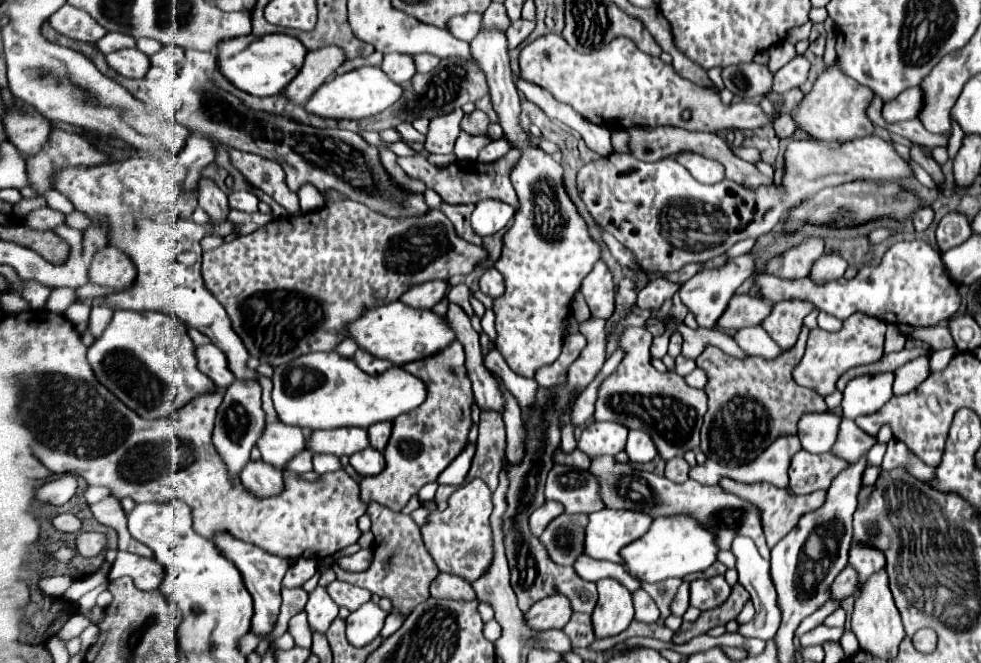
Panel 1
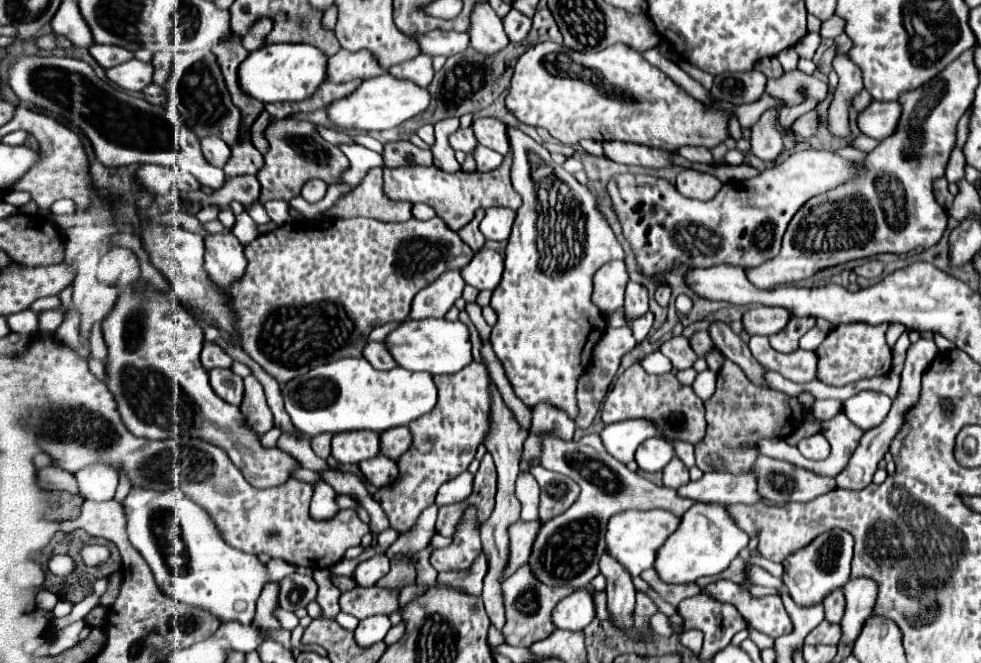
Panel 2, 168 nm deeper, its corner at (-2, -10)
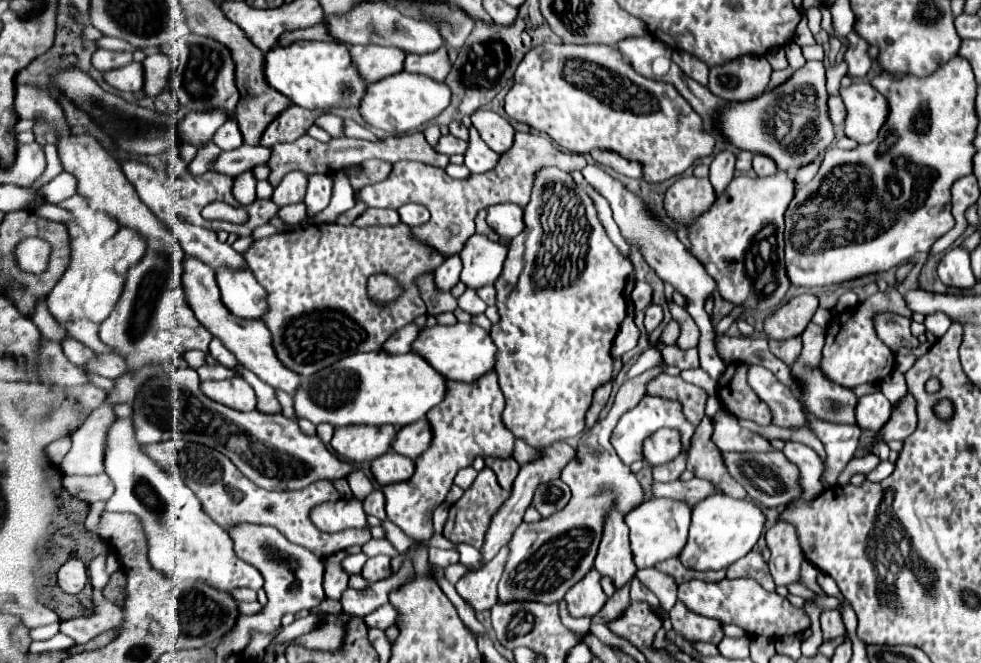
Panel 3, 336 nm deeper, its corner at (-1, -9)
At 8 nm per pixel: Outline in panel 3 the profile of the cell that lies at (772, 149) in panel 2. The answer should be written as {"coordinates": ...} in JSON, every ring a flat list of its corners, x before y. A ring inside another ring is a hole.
{"coordinates":[[754,154,752,166,758,176,770,176,776,172,776,162,772,162,772,158,768,158,764,154]]}

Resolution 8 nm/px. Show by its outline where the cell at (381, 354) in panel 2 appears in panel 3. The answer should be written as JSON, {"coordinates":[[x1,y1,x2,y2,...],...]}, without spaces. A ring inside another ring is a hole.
{"coordinates":[[408,324,408,326,396,330,396,334,392,334,392,338,388,338,388,342,384,342,382,350,386,354,406,354,406,352,410,352,410,344,416,340,418,330,420,328,414,326,414,324]]}

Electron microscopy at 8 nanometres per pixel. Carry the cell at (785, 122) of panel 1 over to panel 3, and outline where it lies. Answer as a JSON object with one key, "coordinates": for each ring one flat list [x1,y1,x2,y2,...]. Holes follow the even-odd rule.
{"coordinates":[[840,96,828,98,828,116,830,116,830,122,832,122,834,126,838,126,838,124,844,122,844,118,846,118,846,108,844,108]]}

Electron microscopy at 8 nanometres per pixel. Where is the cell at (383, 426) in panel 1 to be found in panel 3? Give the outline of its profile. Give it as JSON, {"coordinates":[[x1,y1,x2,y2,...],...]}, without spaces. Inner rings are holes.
{"coordinates":[[424,418,420,422,414,422,412,426,400,428,394,442,392,442,392,450,414,460,430,446,430,440,432,440,430,424]]}

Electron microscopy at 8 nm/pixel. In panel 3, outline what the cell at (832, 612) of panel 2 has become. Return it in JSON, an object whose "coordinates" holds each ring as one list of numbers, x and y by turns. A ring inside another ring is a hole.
{"coordinates":[[824,610,820,614,820,622,822,622,824,640,838,638,838,636,846,634,846,628,844,628,844,622,842,622,842,614,838,610]]}

